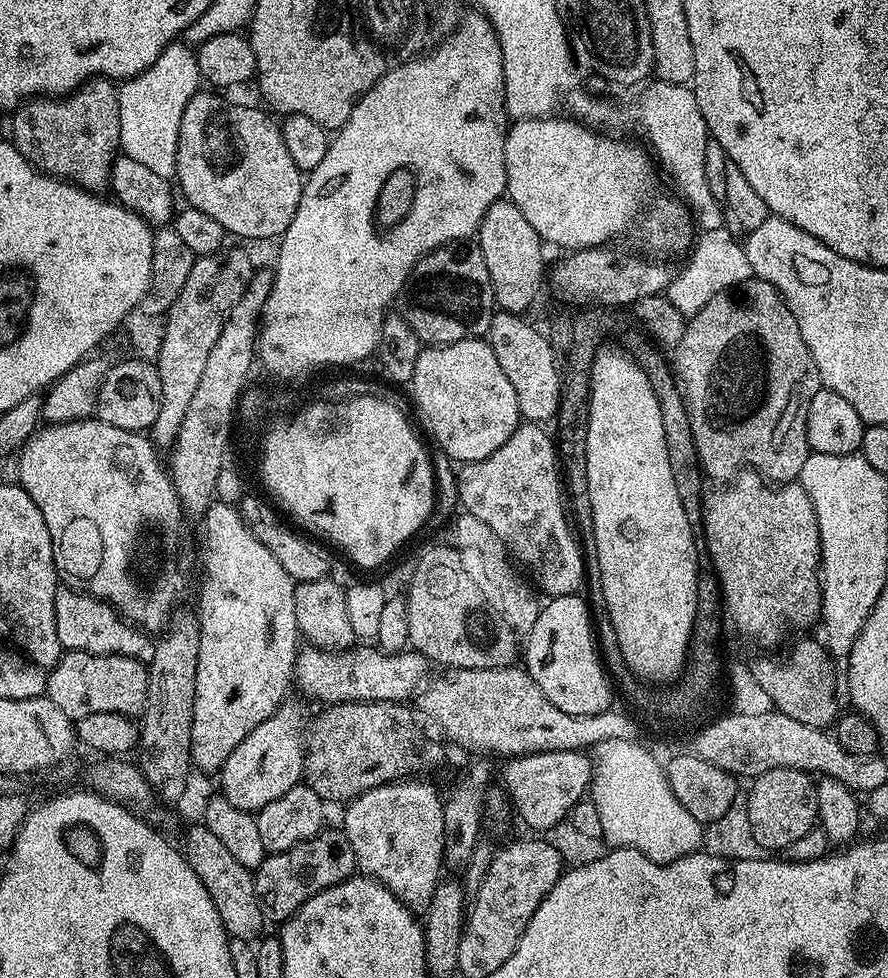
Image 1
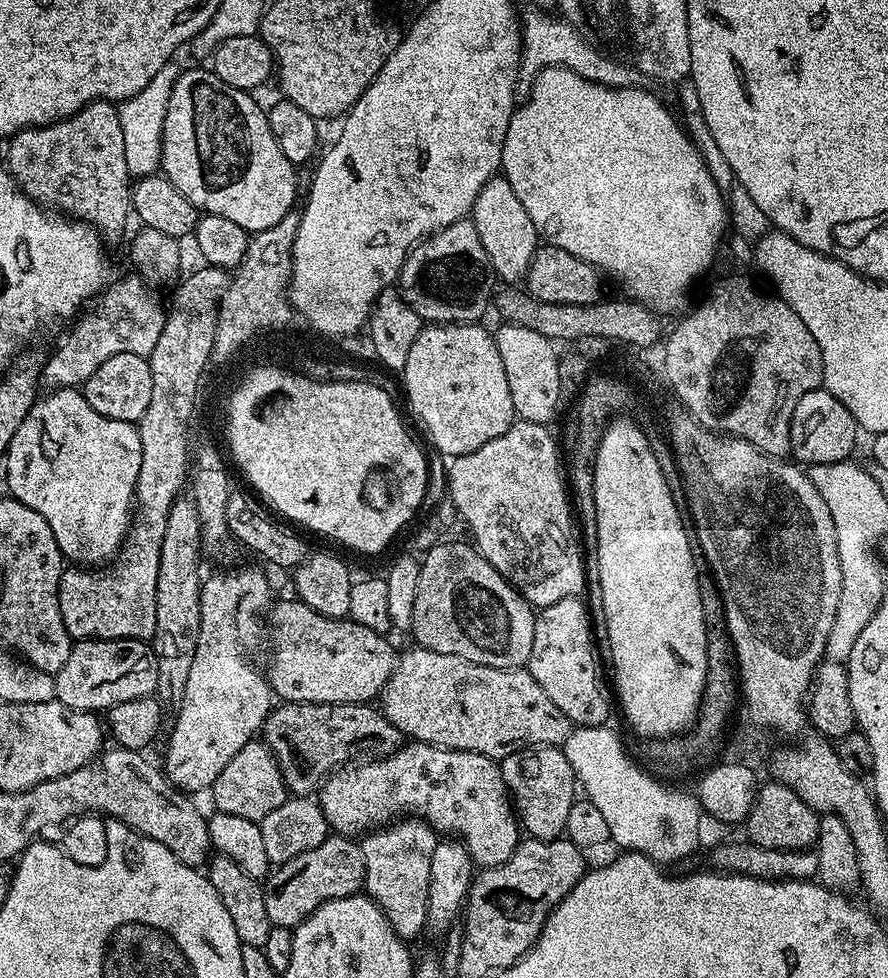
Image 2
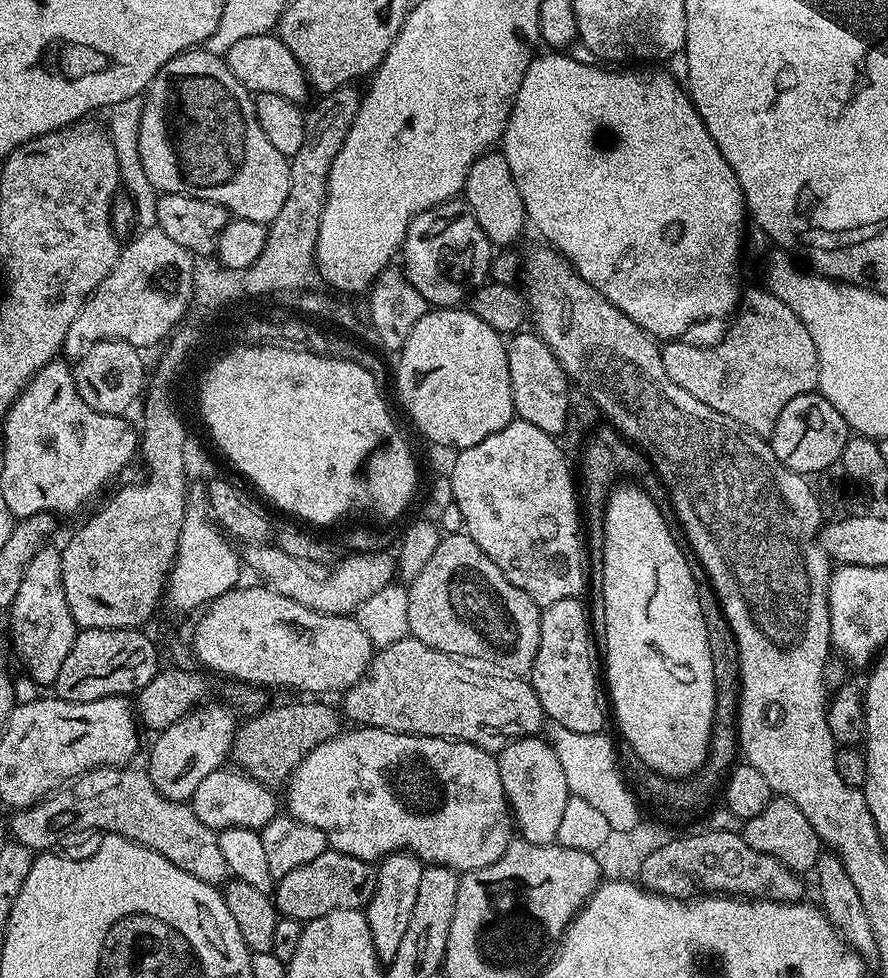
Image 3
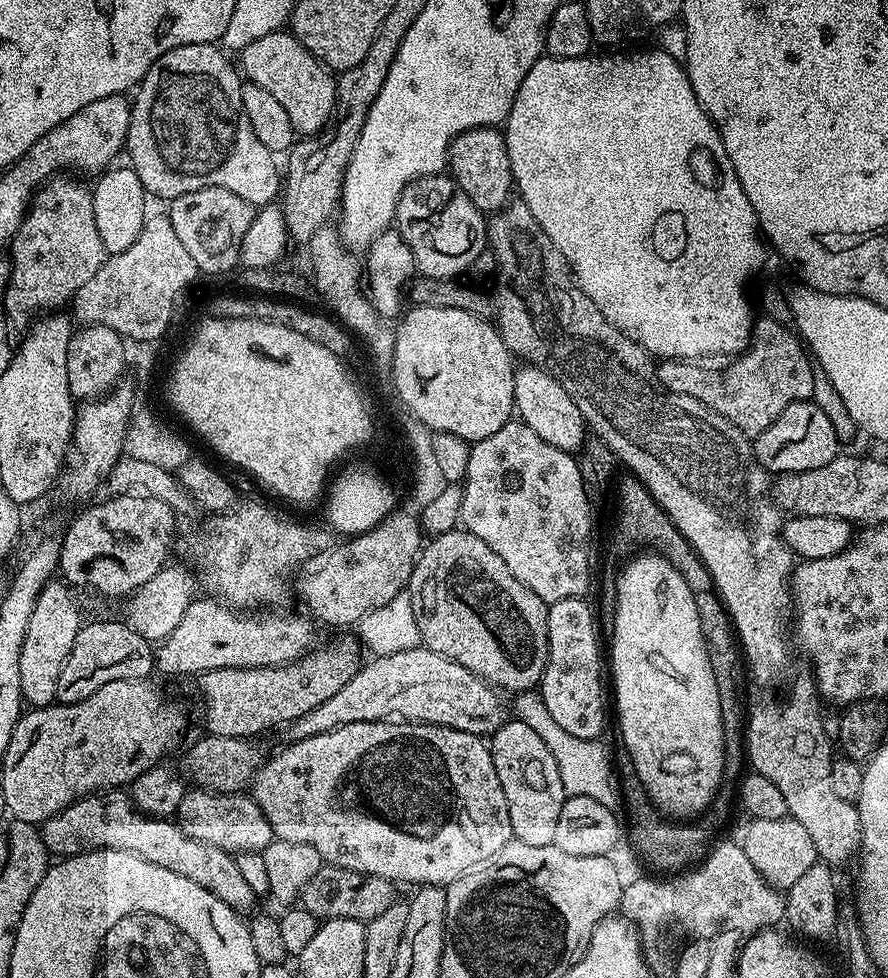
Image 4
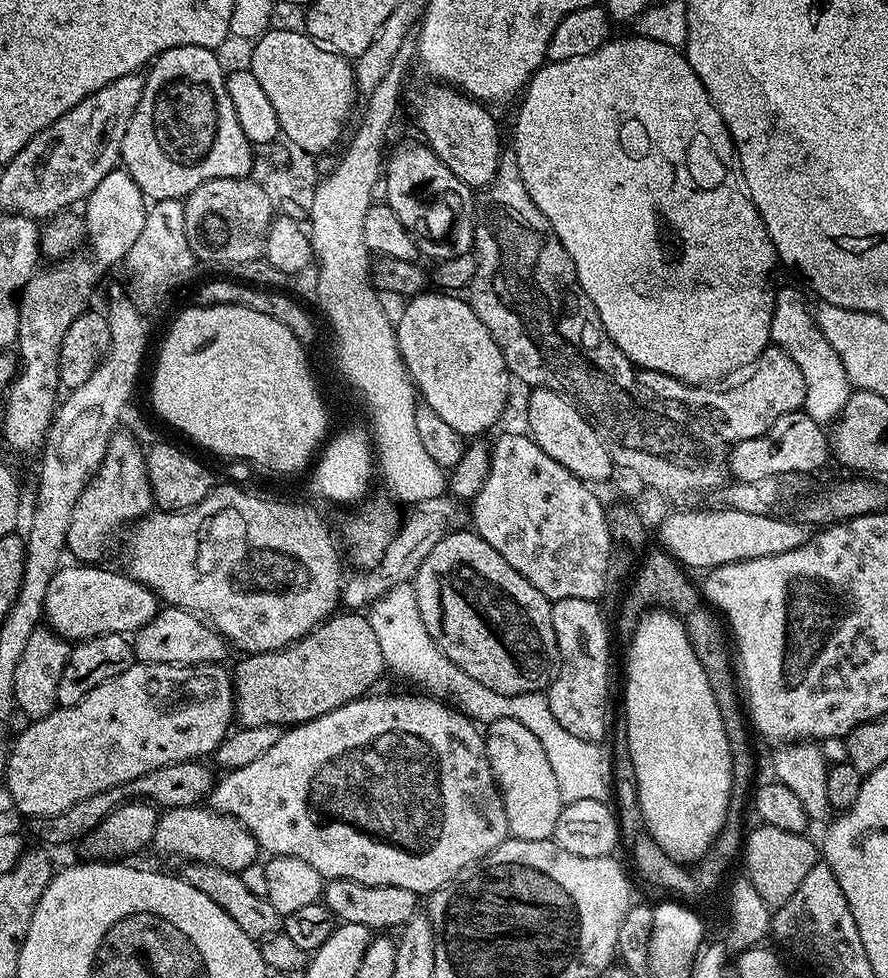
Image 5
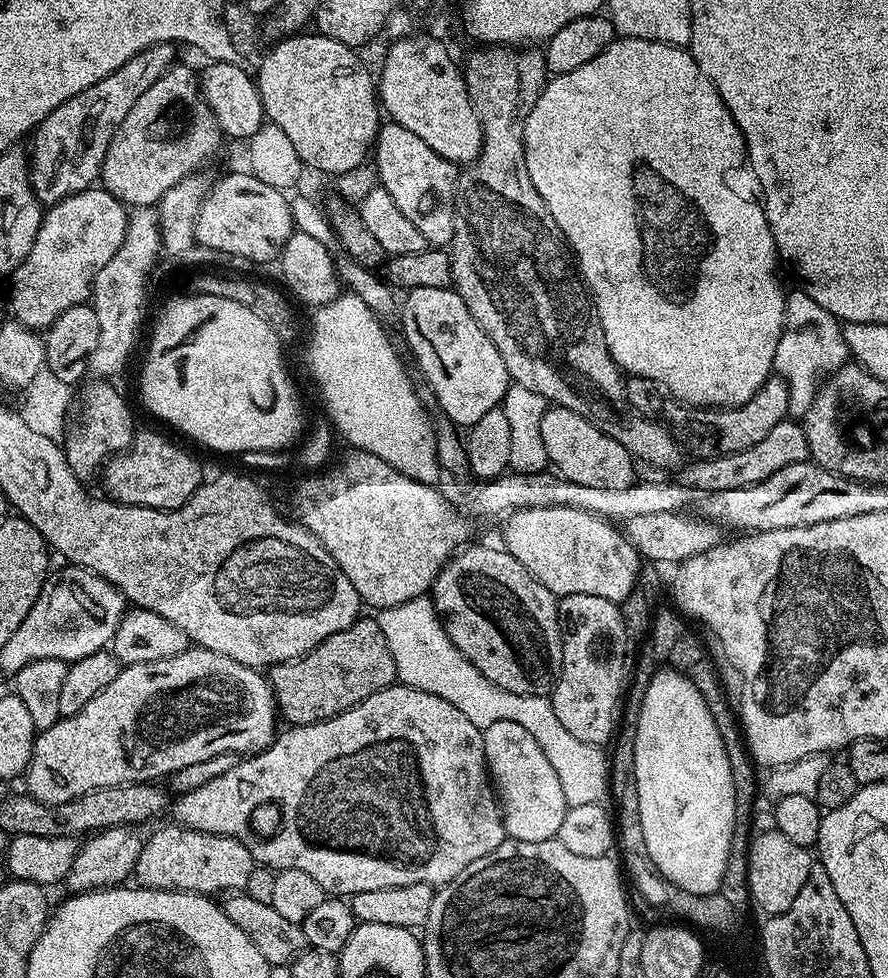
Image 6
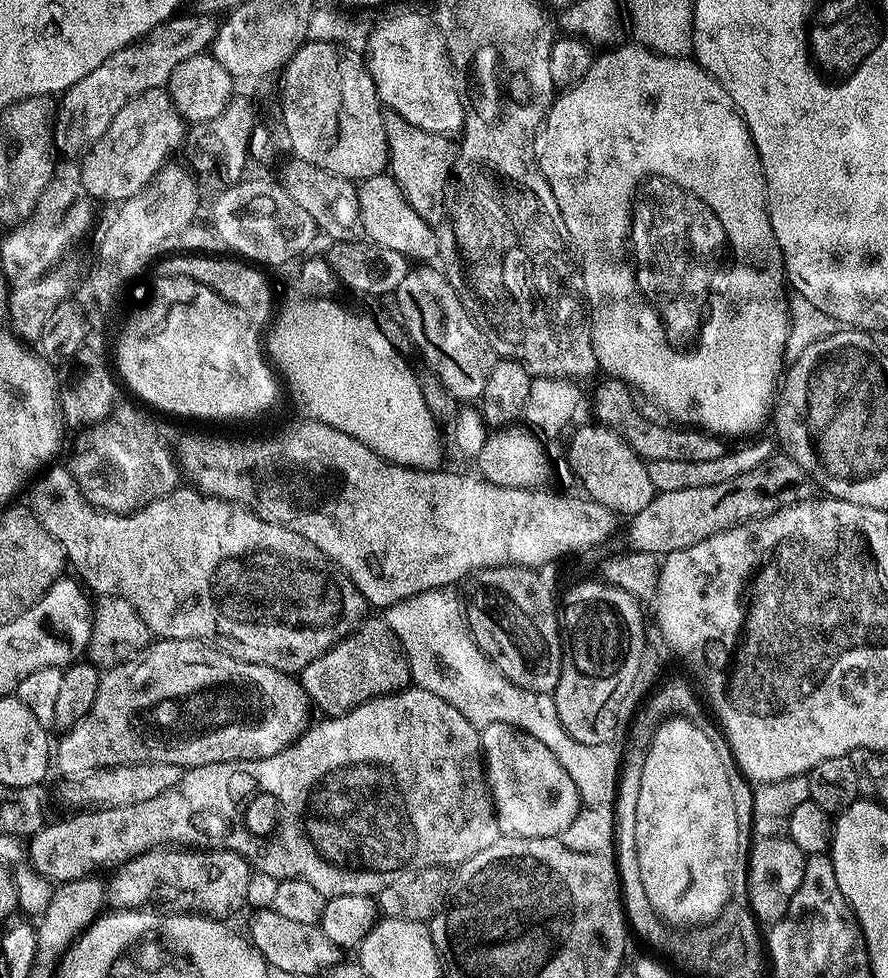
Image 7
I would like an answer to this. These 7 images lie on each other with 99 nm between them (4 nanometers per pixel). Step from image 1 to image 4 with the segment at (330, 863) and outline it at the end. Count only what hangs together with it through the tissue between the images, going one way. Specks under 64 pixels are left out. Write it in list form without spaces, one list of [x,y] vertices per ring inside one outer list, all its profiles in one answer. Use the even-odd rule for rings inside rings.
[[[337,864],[321,866],[318,874],[306,882],[300,891],[299,907],[314,914],[317,920],[358,920],[367,922],[378,918],[386,906],[394,902],[392,896],[393,881],[378,878],[378,874],[362,874],[358,870],[339,868]]]

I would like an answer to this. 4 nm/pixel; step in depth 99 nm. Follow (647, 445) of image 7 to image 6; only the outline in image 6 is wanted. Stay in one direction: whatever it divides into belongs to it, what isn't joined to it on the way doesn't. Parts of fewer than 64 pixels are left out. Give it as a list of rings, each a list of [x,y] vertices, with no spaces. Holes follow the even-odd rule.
[[[628,376],[624,382],[624,390],[630,406],[634,406],[643,416],[663,418],[682,437],[687,451],[689,448],[690,451],[696,452],[692,454],[700,458],[734,454],[762,442],[762,438],[766,438],[766,434],[770,434],[770,430],[774,430],[774,426],[778,426],[778,422],[782,422],[788,416],[790,402],[788,384],[781,378],[769,378],[756,391],[754,398],[727,410],[709,407],[697,410],[685,406],[665,395],[650,378],[641,376]]]

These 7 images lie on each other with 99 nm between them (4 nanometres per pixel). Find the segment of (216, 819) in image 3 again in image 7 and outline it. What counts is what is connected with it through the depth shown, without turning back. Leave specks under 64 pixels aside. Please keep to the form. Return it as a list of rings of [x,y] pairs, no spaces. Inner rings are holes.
[[[161,846],[144,852],[115,869],[112,881],[106,884],[106,896],[117,909],[127,910],[147,905],[148,899],[163,884],[196,884],[197,913],[213,918],[228,918],[247,905],[246,886],[252,872],[248,861],[223,848],[193,850],[187,846]]]

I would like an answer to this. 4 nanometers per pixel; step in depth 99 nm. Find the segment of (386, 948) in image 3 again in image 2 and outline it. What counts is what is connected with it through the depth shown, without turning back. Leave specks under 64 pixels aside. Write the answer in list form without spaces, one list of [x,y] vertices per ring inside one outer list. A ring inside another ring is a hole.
[[[401,818],[387,826],[381,826],[367,833],[367,835],[359,841],[360,849],[362,850],[362,858],[366,862],[366,878],[364,879],[363,891],[382,910],[382,914],[386,914],[390,926],[394,926],[394,930],[405,942],[412,942],[412,939],[414,939],[420,931],[425,931],[428,923],[428,919],[426,918],[426,902],[428,901],[428,891],[430,890],[430,858],[434,854],[434,846],[436,845],[437,839],[438,833],[424,820],[419,818]]]

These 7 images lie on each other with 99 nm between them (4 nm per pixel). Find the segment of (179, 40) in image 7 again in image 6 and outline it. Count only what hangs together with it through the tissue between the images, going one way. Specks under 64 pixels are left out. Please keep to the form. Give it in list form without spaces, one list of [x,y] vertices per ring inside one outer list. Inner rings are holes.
[[[155,44],[134,54],[134,58],[118,66],[114,74],[106,74],[102,82],[94,82],[94,86],[82,90],[82,94],[74,94],[74,98],[62,102],[58,110],[43,120],[31,137],[32,152],[30,148],[30,182],[41,205],[54,205],[70,194],[93,187],[100,180],[106,150],[118,126],[122,126],[122,118],[126,118],[130,106],[177,63],[176,52],[175,44]]]

